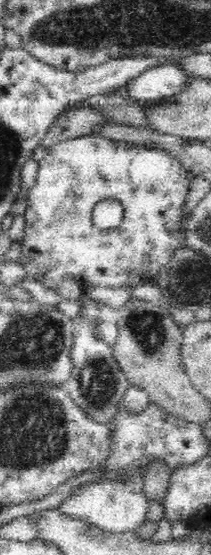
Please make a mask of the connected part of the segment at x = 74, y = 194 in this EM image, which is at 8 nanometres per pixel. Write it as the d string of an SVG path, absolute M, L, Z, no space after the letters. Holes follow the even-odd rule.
M94 134L56 144L49 150L46 159L39 161L39 166L37 184L27 191L21 263L29 278L34 278L44 287L58 291L65 274L83 280L85 290L97 285L156 286L161 271L172 262L174 254L188 247L187 226L193 208L185 202L190 194L191 172L167 151ZM107 198L118 200L124 207L122 222L116 228L98 228L93 221L94 207Z

